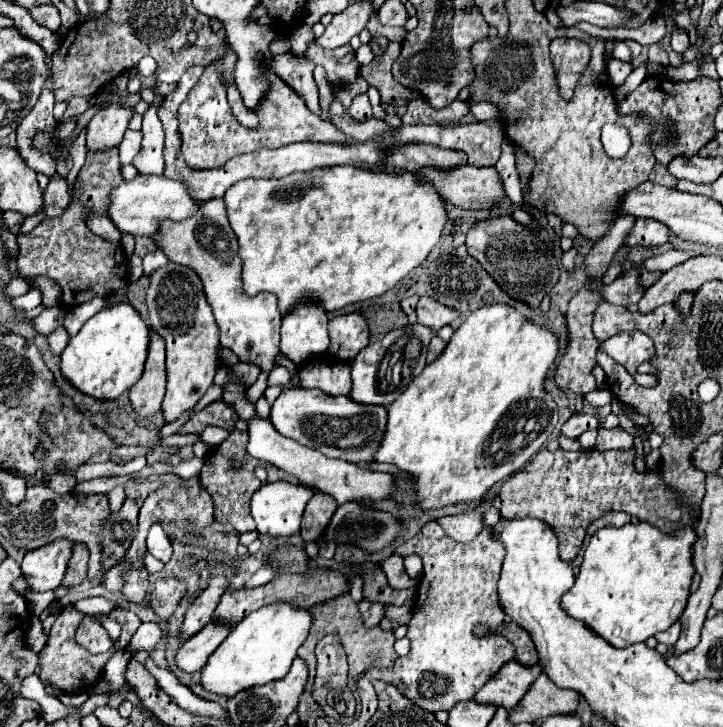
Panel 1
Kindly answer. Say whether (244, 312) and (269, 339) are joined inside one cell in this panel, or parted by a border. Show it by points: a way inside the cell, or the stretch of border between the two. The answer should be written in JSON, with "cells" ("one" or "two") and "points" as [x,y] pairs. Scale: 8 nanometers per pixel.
{"cells":"one","points":[[255,325]]}

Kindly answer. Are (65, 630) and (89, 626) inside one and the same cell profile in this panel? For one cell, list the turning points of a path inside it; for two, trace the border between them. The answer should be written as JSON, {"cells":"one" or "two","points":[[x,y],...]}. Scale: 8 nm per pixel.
{"cells":"two","points":[[86,616],[82,617],[81,623],[75,632],[75,642],[94,655],[108,652],[112,647],[115,647]]}

